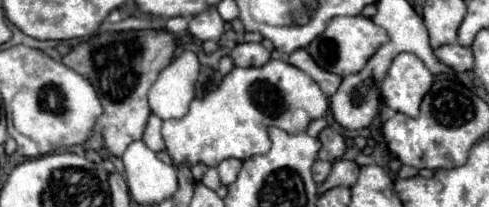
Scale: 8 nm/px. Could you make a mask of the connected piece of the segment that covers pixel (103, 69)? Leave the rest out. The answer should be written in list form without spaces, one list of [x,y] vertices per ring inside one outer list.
[[[140,30],[140,32],[112,32],[92,36],[88,42],[76,46],[62,58],[66,66],[88,76],[96,88],[104,114],[98,120],[98,128],[104,134],[106,150],[110,156],[122,156],[128,144],[142,138],[146,120],[150,116],[148,90],[156,82],[158,74],[172,62],[176,50],[176,36],[162,30]]]

